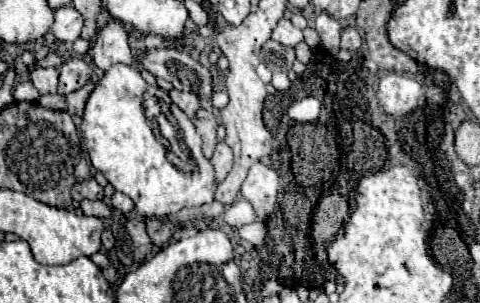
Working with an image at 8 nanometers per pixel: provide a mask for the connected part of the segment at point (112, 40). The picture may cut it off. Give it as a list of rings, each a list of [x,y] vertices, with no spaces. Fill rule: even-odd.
[[[107,19],[107,23],[97,31],[95,45],[91,47],[93,63],[107,71],[113,63],[133,63],[133,53],[127,43],[127,29],[117,19]]]

